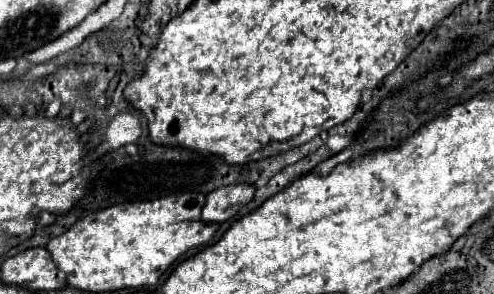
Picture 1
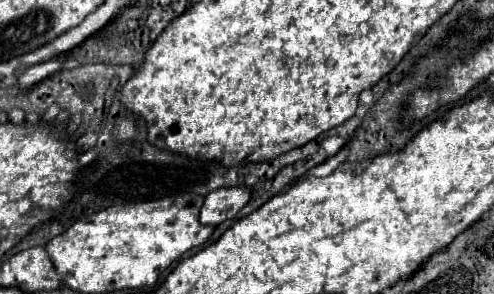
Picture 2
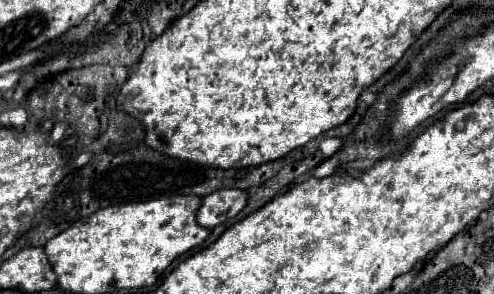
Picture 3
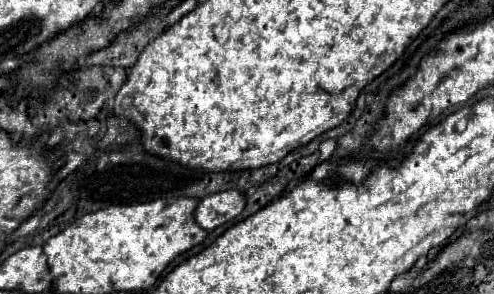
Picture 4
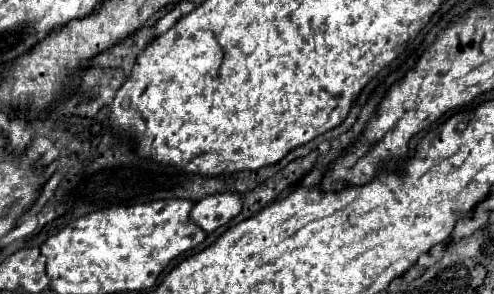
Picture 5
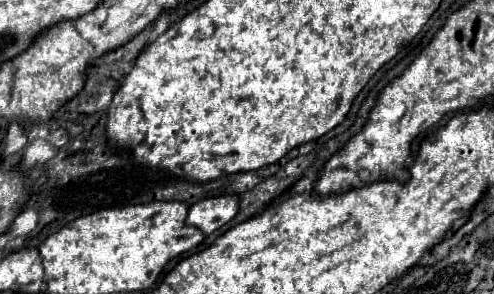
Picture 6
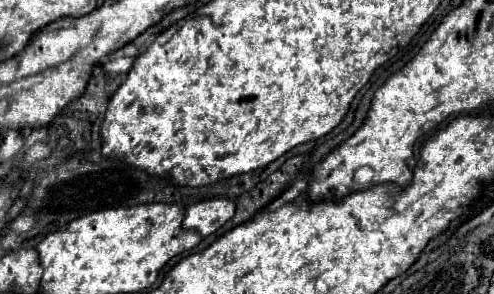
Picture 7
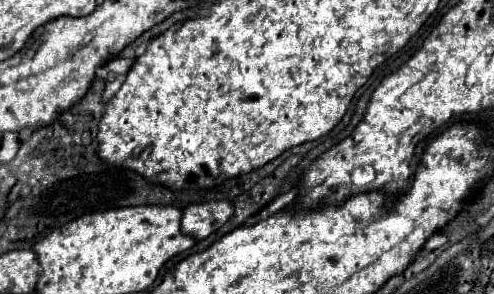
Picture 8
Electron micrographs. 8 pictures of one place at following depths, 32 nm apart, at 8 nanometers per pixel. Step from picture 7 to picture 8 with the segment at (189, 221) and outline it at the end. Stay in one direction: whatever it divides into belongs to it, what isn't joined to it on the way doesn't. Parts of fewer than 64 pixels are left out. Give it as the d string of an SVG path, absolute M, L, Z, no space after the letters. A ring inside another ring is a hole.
M230 200L190 204L188 208L184 208L182 232L202 240L210 236L212 232L216 232L232 214L234 214L234 204Z

